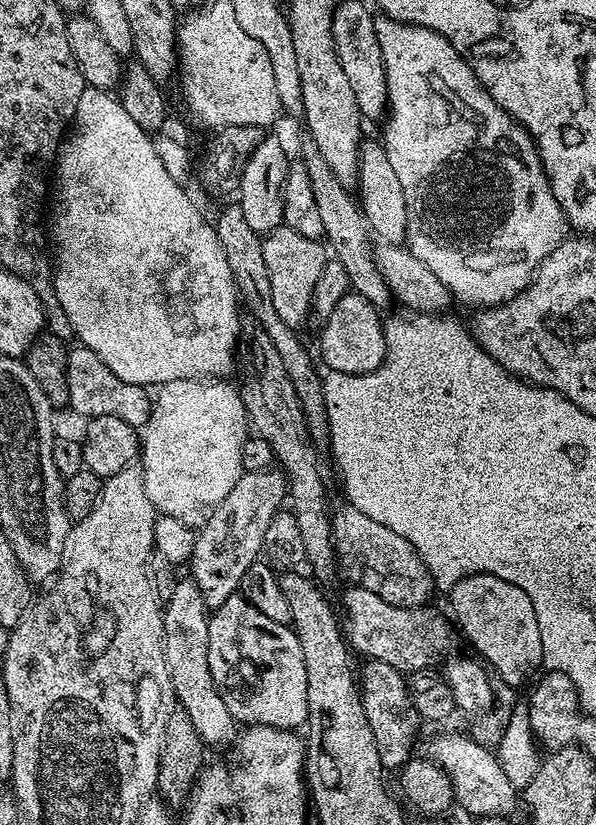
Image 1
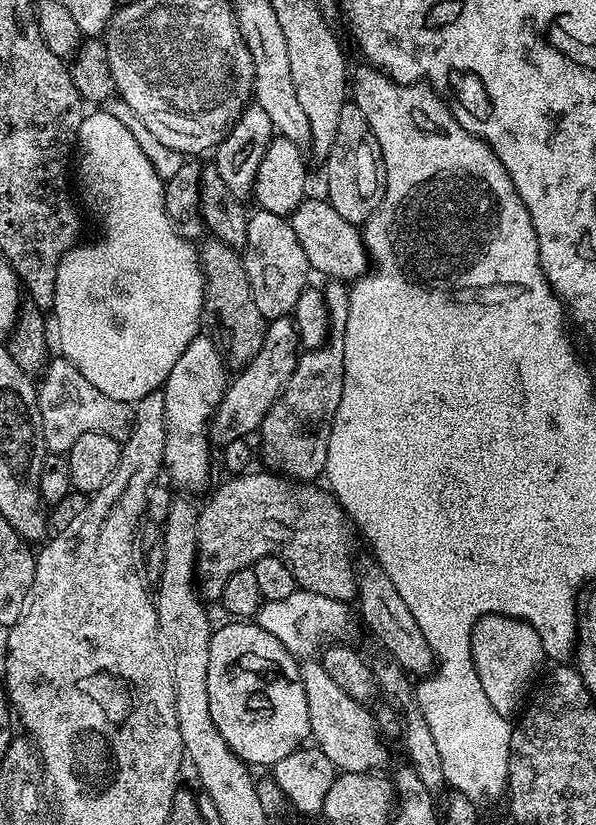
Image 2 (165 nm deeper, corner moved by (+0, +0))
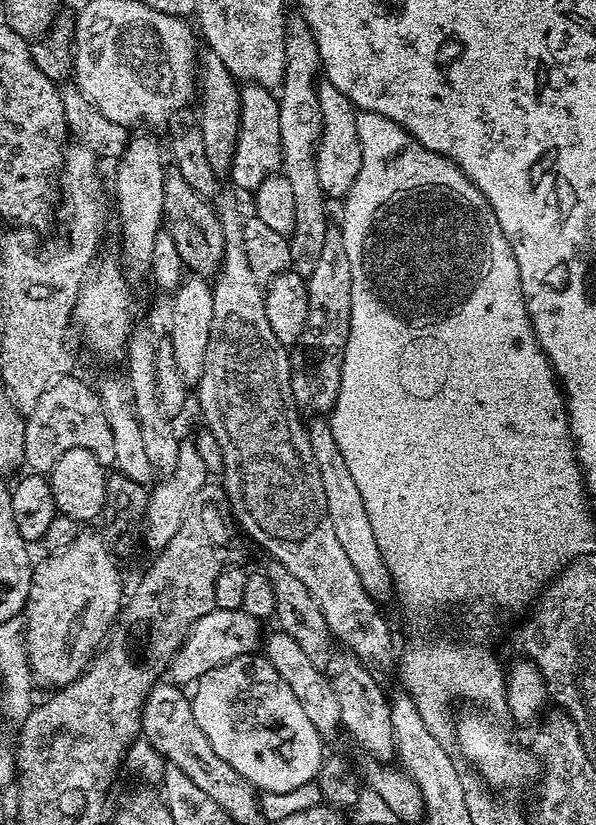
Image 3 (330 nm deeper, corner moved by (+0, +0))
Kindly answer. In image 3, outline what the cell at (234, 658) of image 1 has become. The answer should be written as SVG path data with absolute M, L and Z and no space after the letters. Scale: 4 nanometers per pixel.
M267 656L234 658L210 674L202 674L194 691L190 699L202 734L210 738L218 758L228 762L253 788L261 793L288 792L317 779L326 757L325 741Z

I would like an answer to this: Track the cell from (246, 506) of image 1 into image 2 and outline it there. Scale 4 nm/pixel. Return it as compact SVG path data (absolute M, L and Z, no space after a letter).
M328 280L323 285L324 307L328 309L328 327L330 329L325 344L320 348L310 348L301 351L297 368L290 376L281 396L274 402L271 410L261 422L259 435L264 435L264 448L274 463L281 468L298 476L302 482L312 482L315 476L319 477L326 466L326 450L330 450L330 434L334 414L338 410L338 402L342 402L342 386L344 385L344 331L346 330L346 318L350 310L350 298L348 297L349 285L343 280Z

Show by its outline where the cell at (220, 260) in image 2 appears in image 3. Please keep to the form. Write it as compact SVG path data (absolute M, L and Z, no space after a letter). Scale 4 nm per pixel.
M172 170L165 175L162 186L163 227L174 238L174 246L178 246L185 269L193 276L212 278L224 261L224 235L217 209L208 204L211 203L200 196L179 172Z

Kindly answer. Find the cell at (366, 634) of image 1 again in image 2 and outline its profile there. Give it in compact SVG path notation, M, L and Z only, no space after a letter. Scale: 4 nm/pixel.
M298 590L282 598L282 602L265 600L256 611L254 623L262 630L266 630L266 634L274 634L274 638L278 638L278 642L282 642L282 646L286 646L286 650L292 656L312 658L331 645L347 641L349 639L347 636L355 630L356 624L358 628L357 617L353 609L351 612L348 607L343 600Z

